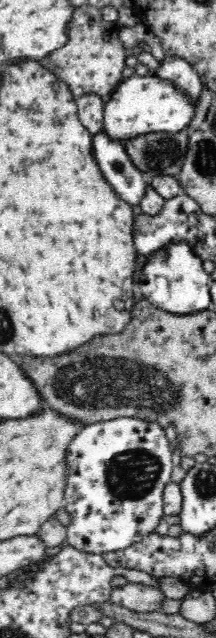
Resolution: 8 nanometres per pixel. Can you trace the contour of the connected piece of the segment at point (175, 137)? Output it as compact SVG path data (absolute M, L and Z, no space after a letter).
M187 127L179 132L143 135L123 145L135 166L147 178L163 175L175 177L180 173L188 152L190 134Z

